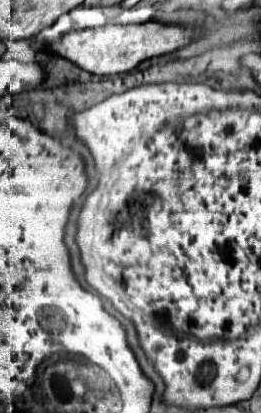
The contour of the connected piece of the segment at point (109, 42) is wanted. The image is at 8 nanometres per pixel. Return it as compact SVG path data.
M154 21L140 23L140 25L102 25L102 27L70 31L58 43L52 43L50 51L54 55L70 59L78 67L94 75L116 75L116 73L132 71L144 59L164 55L184 47L194 35L198 35L198 31L190 31L176 25L162 25Z

